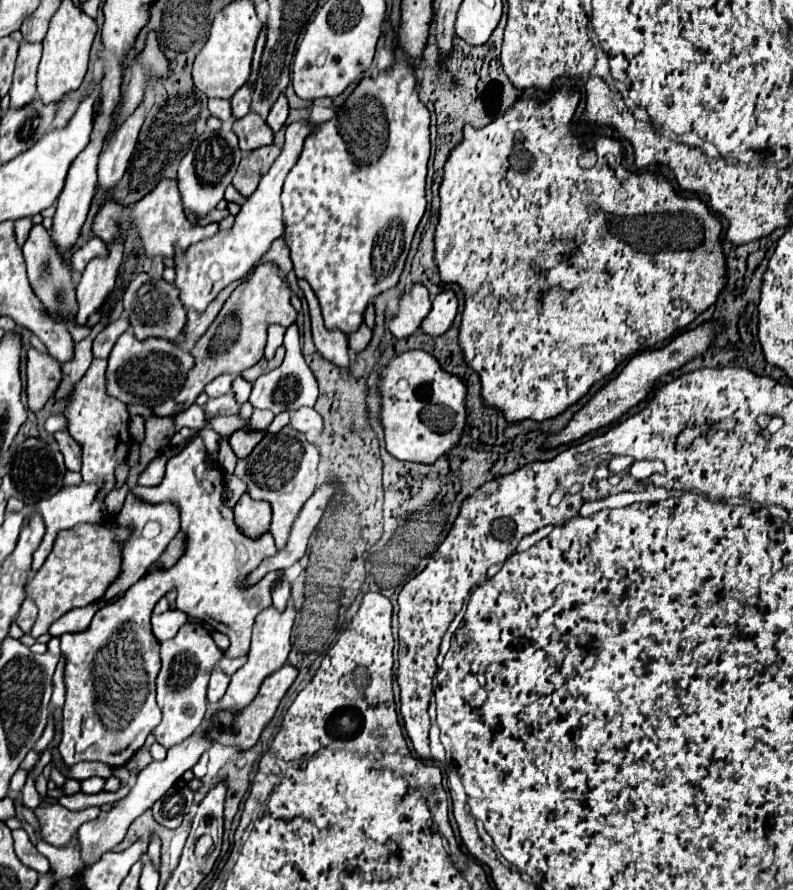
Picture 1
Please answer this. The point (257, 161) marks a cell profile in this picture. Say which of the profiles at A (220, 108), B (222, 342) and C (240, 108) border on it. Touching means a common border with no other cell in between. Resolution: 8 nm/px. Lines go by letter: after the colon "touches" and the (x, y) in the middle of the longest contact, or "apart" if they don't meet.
A: apart
B: apart
C: apart

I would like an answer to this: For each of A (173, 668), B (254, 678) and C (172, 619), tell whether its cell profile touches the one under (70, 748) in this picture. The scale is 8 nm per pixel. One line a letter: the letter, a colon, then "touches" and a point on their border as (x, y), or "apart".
A: touches (155, 697)
B: touches (252, 626)
C: touches (151, 628)

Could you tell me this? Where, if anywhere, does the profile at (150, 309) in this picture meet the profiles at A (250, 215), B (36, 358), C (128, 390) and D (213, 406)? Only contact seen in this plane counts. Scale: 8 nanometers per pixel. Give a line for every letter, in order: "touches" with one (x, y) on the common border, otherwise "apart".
A: touches (179, 297)
B: apart
C: touches (152, 336)
D: apart

